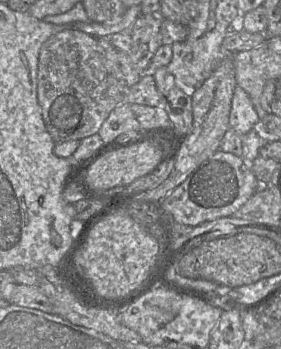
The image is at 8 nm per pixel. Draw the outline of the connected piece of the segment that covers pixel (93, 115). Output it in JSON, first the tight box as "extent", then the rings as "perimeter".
{"extent":[37,30,128,143],"perimeter":[[[64,30],[51,36],[40,49],[37,97],[45,128],[55,143],[98,134],[111,111],[124,104],[128,89],[109,38]]]}

